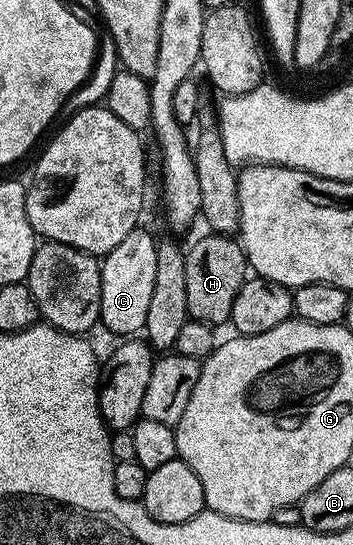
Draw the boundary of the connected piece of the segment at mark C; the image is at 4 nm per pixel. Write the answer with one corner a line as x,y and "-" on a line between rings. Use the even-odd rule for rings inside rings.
145,228
128,232
112,252
101,259
100,322
118,336
134,336
145,331
148,303
152,301
152,288
156,285
158,242

